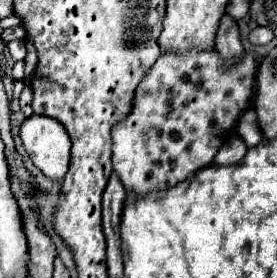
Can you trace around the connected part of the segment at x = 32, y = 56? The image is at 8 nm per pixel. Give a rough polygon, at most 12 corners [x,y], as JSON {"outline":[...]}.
{"outline":[[26,39],[26,83],[36,69],[38,55],[30,39]]}

